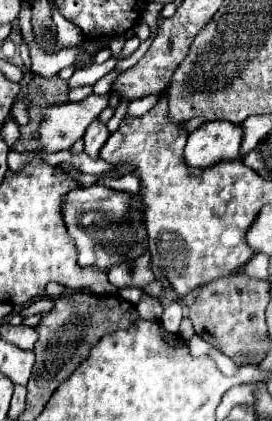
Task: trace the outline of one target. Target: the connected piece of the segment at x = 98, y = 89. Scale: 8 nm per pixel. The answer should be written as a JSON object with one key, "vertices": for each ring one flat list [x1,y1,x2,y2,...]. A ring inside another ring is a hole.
{"vertices":[[108,73,106,77,102,77,102,79,94,85,94,93,96,93,96,95,106,95,106,93,110,91,112,79,116,79,116,75,118,75,118,73]]}

